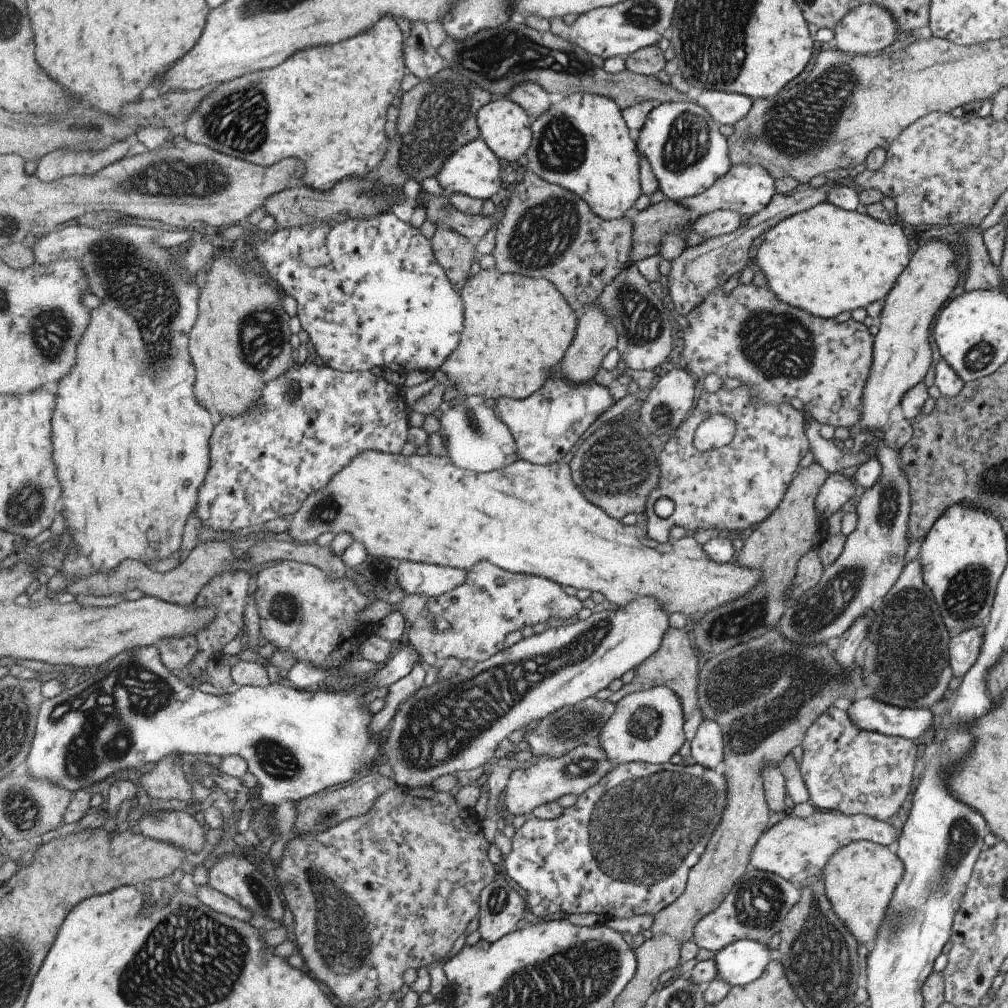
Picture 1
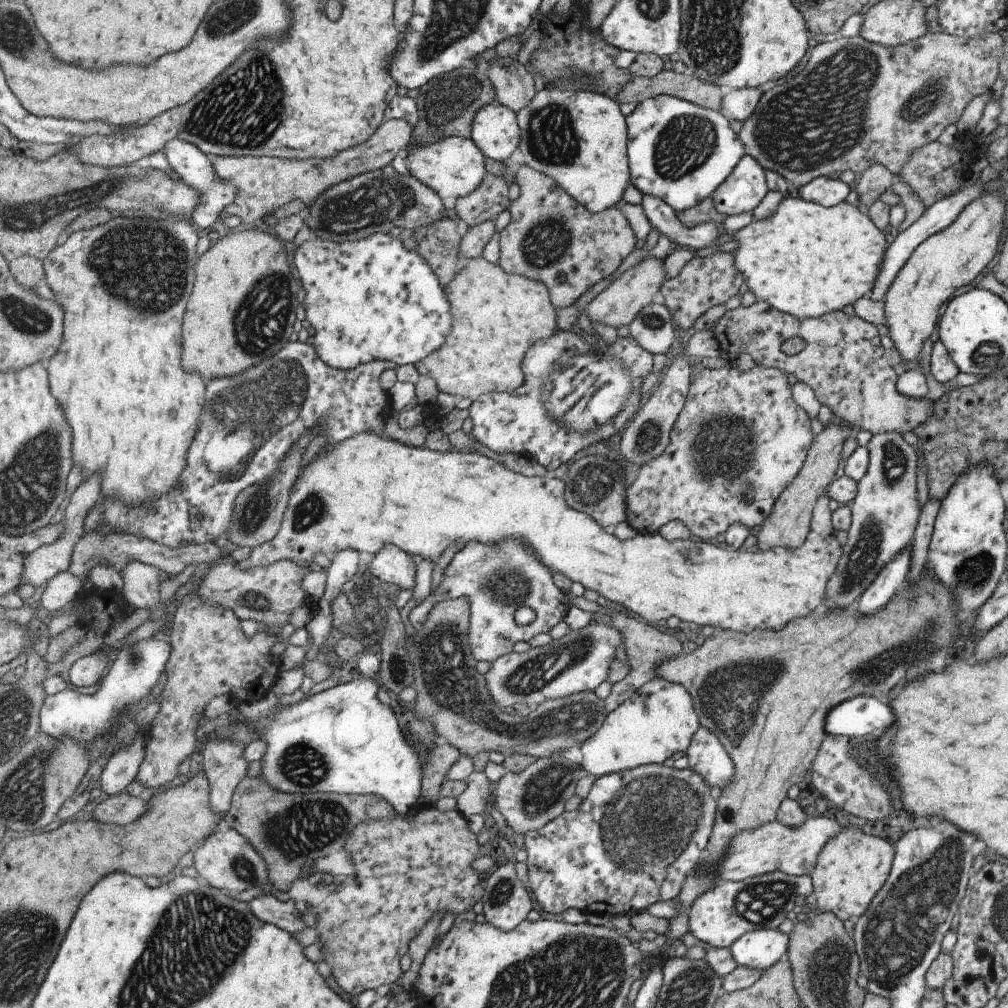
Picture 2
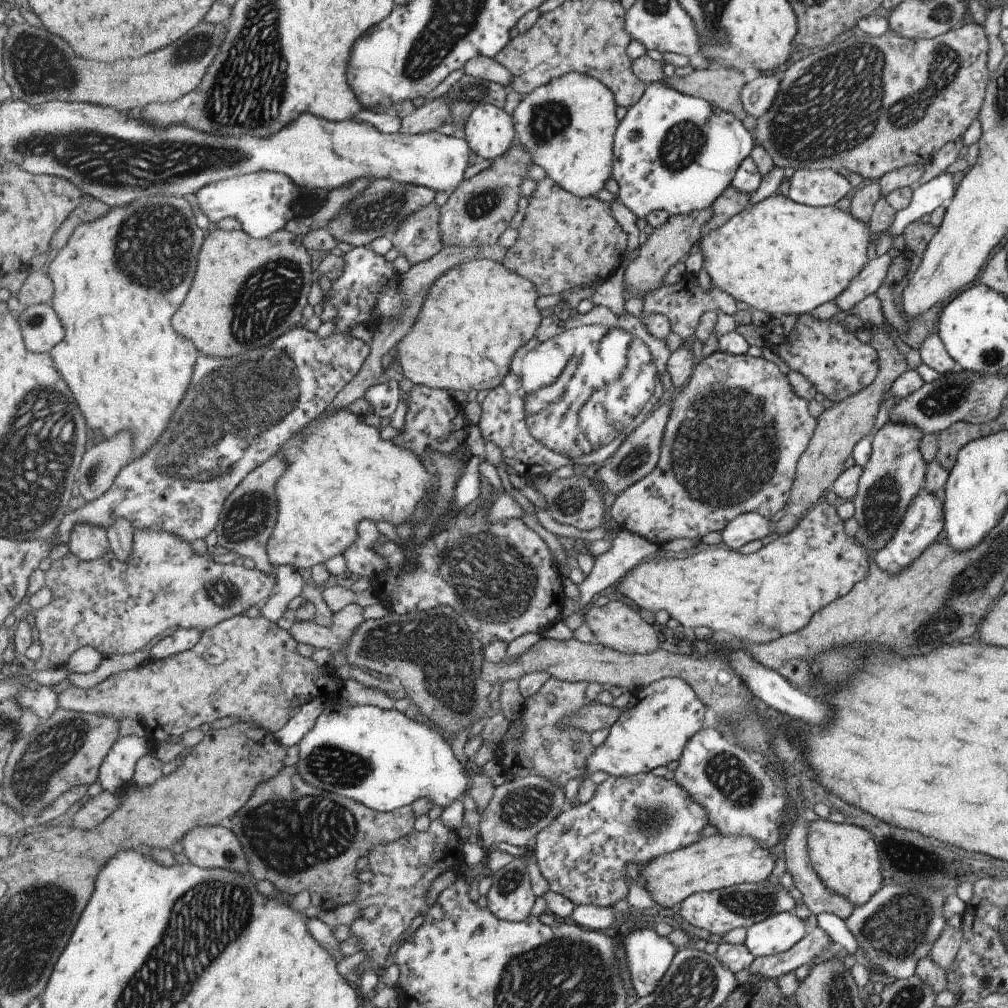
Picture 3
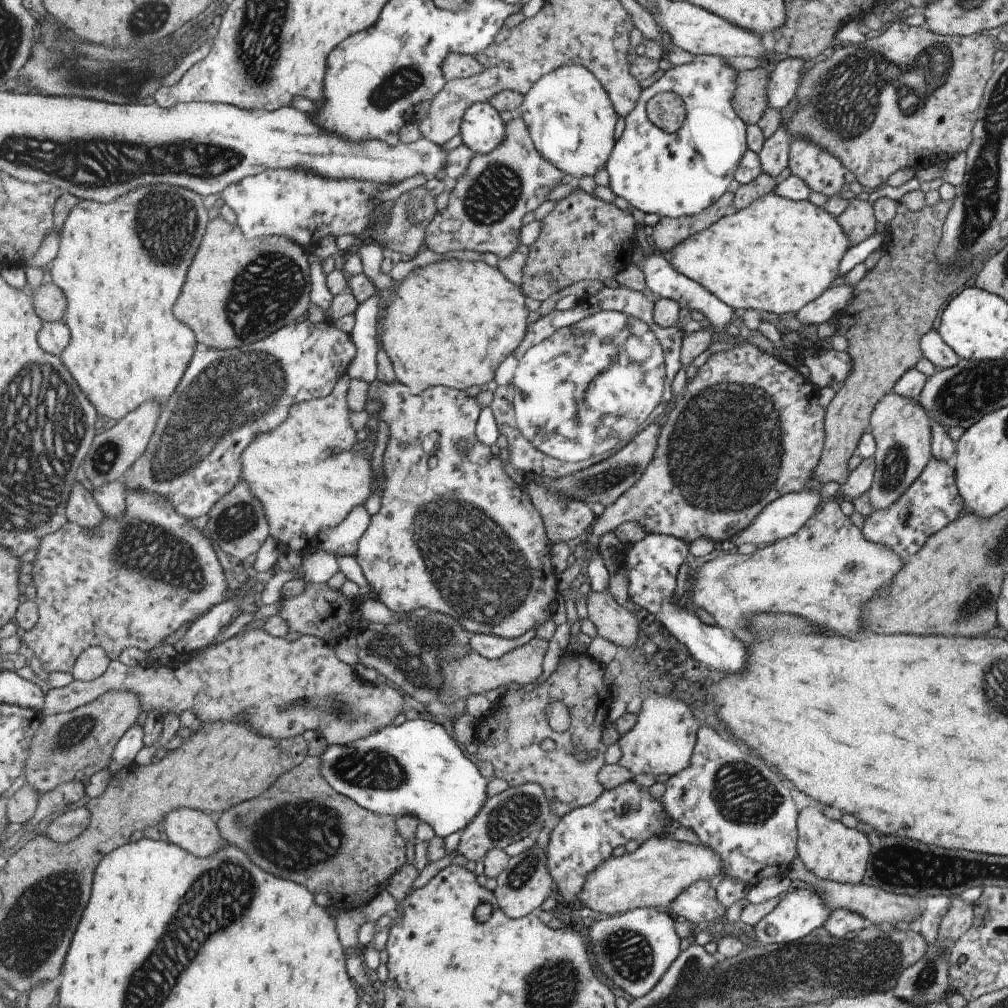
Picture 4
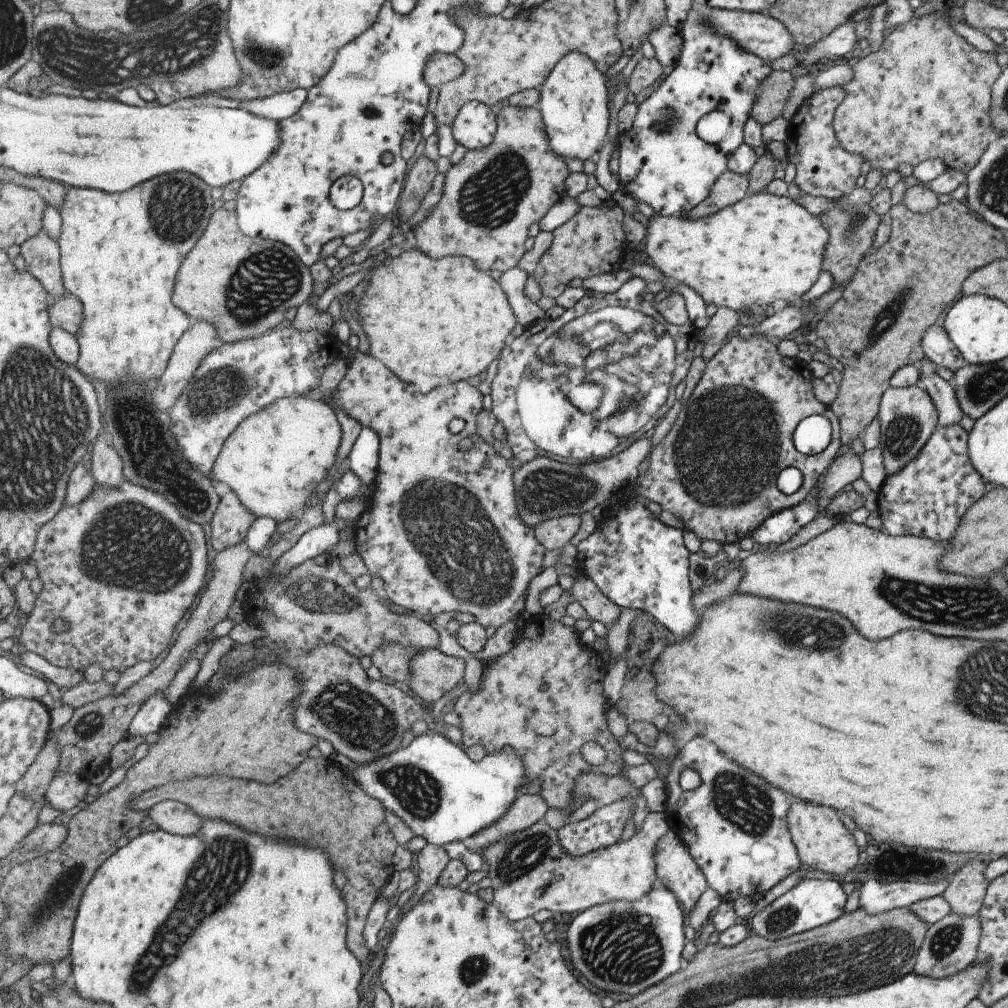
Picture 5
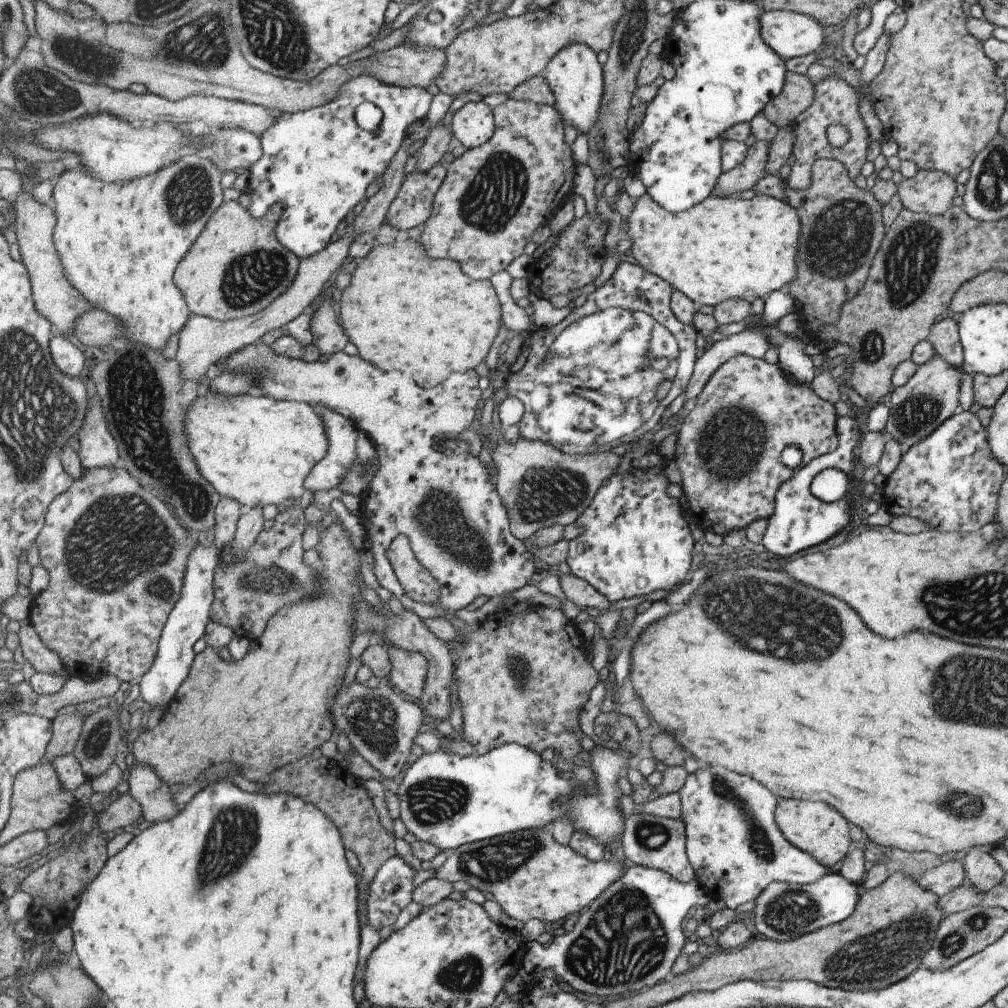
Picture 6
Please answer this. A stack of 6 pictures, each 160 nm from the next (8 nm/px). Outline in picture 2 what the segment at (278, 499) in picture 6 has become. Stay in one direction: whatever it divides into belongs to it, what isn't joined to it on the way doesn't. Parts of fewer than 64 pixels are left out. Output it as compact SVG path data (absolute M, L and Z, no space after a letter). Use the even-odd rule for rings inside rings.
M371 431L360 432L351 439L345 439L343 443L337 443L336 447L329 449L322 456L322 459L315 460L315 458L313 458L313 460L304 467L300 474L300 479L297 479L292 486L290 503L279 534L277 534L272 541L267 541L265 544L254 548L251 551L249 558L241 565L247 565L249 567L266 567L277 561L289 559L299 565L313 566L312 560L317 554L324 554L328 557L332 557L339 551L355 549L359 552L365 550L369 552L369 554L375 555L383 547L389 547L391 543L397 545L405 552L413 554L416 558L437 560L437 558L443 554L443 551L447 546L449 546L451 542L457 542L457 540L463 540L463 542L479 540L479 542L483 542L483 544L491 545L499 542L507 543L505 538L521 538L521 540L529 542L529 544L537 550L537 554L539 554L538 557L553 572L562 573L571 581L580 582L583 586L594 590L599 595L609 600L613 600L613 602L623 604L623 606L632 610L635 615L641 616L645 621L661 622L661 620L665 621L669 616L676 616L681 621L683 628L689 622L693 622L693 624L698 625L699 628L709 625L715 626L723 631L750 633L753 631L779 631L791 619L806 617L811 614L811 612L816 611L825 596L826 582L835 572L839 557L841 556L841 547L835 537L836 530L833 528L832 522L830 521L830 510L827 507L827 500L829 498L825 493L817 498L816 503L812 508L807 536L798 547L795 547L794 549L771 547L764 551L760 551L757 547L729 550L729 548L723 548L723 546L709 544L706 540L693 538L683 539L682 541L666 541L665 538L658 533L648 535L639 533L630 540L621 541L617 536L605 532L600 522L597 521L596 518L593 518L591 514L579 512L577 509L571 510L572 506L567 506L565 498L567 498L566 482L554 478L553 475L546 477L528 477L512 471L505 465L497 464L479 453L438 452L429 450L429 448L425 446L410 446L403 442L399 442L399 440L389 439L386 436Z

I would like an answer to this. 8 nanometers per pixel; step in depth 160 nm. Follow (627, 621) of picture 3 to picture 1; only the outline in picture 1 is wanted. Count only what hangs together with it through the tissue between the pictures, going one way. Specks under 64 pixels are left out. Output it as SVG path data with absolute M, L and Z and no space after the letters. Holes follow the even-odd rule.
M667 628L659 650L653 653L653 656L650 656L644 663L641 663L640 666L636 668L636 673L632 681L622 685L618 691L611 694L608 700L616 704L627 695L663 685L670 688L678 696L682 711L684 714L687 714L691 712L692 706L697 704L696 686L699 665L700 660L695 650L693 650L687 629L671 630Z

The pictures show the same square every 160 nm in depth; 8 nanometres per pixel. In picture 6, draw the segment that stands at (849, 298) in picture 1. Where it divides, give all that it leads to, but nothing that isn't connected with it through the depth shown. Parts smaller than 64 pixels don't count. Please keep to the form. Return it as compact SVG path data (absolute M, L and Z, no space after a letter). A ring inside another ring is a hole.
M648 192L633 200L634 209L632 213L624 221L627 224L627 236L632 242L630 250L632 256L637 262L645 268L647 272L660 276L673 290L682 292L695 306L707 304L707 306L715 306L717 303L723 302L725 299L741 298L743 300L752 301L755 297L765 299L771 292L777 289L785 289L790 280L796 274L795 270L795 250L798 243L798 234L800 231L800 220L796 214L796 210L792 210L785 200L775 199L768 195L754 195L752 198L737 197L718 197L709 194L707 198L700 200L701 204L695 203L693 206L686 208L681 212L669 212L665 210Z

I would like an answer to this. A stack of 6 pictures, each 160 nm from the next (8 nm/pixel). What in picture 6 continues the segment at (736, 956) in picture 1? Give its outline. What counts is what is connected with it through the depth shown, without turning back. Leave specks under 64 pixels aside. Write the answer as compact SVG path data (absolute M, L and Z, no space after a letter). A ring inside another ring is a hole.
M836 873L810 883L769 883L753 900L753 926L763 939L788 941L846 919L855 908L859 884Z

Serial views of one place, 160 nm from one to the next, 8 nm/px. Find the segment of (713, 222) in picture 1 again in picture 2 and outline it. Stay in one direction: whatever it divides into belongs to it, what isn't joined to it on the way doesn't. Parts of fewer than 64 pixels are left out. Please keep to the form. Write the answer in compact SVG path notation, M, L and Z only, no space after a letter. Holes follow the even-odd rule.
M644 196L642 199L642 205L644 206L645 214L649 219L649 222L668 238L674 247L681 247L683 249L689 249L693 252L705 247L718 244L718 238L720 233L720 226L716 223L703 223L696 227L686 227L676 215L676 212L668 205L662 198L654 196Z

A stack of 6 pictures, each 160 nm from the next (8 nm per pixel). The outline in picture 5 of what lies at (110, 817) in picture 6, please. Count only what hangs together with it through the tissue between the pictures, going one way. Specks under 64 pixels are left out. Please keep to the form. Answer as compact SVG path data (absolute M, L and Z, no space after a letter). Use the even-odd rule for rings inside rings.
M323 755L308 758L298 767L297 776L291 773L273 784L226 776L173 781L133 799L130 806L139 813L147 813L151 806L161 801L181 801L203 818L225 819L251 832L295 838L306 845L321 847L330 854L334 867L341 868L347 878L342 891L348 901L349 948L358 959L368 960L372 952L364 935L367 916L395 872L393 856L399 845L387 826L387 808L378 798L367 795L353 776L331 764L331 758Z

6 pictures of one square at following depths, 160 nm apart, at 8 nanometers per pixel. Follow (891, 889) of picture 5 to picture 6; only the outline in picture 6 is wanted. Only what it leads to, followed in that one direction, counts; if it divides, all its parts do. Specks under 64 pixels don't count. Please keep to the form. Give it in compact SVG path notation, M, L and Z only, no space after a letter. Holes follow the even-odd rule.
M947 861L925 871L916 880L922 889L938 897L951 892L964 882L964 868L961 861Z

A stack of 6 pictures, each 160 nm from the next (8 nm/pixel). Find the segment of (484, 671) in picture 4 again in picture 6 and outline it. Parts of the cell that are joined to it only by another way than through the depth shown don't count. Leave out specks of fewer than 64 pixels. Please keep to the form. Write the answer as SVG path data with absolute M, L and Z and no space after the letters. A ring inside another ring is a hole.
M389 641L381 642L388 650L392 662L392 672L389 681L399 690L420 698L424 686L429 681L430 668L425 655L417 651L408 651Z

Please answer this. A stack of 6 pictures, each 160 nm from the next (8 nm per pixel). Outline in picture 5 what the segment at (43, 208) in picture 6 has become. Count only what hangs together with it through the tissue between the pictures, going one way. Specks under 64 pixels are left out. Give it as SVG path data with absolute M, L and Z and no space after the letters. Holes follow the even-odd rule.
M41 230L20 246L25 270L36 276L48 290L52 300L62 299L68 290L62 279L61 249L58 239Z

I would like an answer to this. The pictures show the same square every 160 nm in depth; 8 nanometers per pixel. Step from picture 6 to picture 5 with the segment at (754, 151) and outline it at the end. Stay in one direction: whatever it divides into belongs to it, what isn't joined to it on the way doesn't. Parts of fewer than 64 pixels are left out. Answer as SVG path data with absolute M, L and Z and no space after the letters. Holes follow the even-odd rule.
M725 170L720 175L719 181L713 186L711 194L682 217L691 217L692 219L706 217L726 206L735 204L748 193L749 180L749 173L737 174Z

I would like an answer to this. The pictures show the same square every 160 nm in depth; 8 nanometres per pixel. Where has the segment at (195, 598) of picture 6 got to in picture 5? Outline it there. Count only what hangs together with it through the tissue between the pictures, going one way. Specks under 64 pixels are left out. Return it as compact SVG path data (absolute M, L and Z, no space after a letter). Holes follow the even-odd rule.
M164 691L156 692L150 696L150 699L140 708L135 719L131 724L129 735L137 734L145 736L151 732L160 732L160 728L167 722L166 718L172 711L173 706L167 700L167 694Z

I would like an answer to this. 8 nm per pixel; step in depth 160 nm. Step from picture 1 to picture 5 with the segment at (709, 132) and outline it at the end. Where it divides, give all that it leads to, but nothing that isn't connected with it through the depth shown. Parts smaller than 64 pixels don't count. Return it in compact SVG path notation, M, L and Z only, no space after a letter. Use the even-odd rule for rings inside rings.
M694 4L686 14L686 17L683 19L683 22L680 22L675 26L675 30L682 38L682 48L678 57L676 58L675 64L672 66L671 72L664 79L662 84L659 86L658 90L653 91L649 97L647 97L641 104L639 104L639 110L633 125L633 128L630 128L629 132L620 134L621 141L621 150L619 152L619 171L618 175L620 176L620 188L625 192L629 193L633 198L640 199L649 206L653 207L657 213L664 214L665 216L669 215L683 215L687 214L692 210L696 204L703 202L709 194L716 182L719 181L720 175L727 170L728 156L742 143L742 130L743 125L746 123L746 120L750 117L750 110L753 106L753 103L756 102L756 93L760 84L764 81L764 78L772 71L769 67L769 63L765 62L763 59L760 59L757 55L754 55L751 51L746 51L742 49L736 42L730 41L725 35L714 35L713 31L710 31L707 26L707 21L702 21L705 19L705 14L712 8L707 6L699 6ZM718 110L719 112L725 113L725 116L729 117L730 123L727 134L723 137L723 140L720 140L717 144L707 144L703 142L701 138L697 136L696 133L696 124L697 121L705 114L711 111ZM665 112L671 113L669 120L665 122L669 128L665 130L659 130L657 125L653 125L654 116L665 116Z

